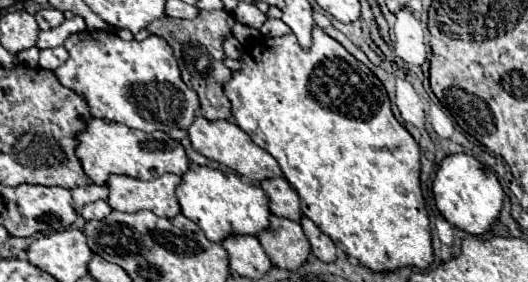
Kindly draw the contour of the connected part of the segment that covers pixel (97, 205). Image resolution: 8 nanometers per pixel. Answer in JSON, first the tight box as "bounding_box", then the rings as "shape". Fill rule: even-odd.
{"bounding_box":[80,200,112,220],"shape":[[[98,200],[98,202],[90,202],[86,204],[80,214],[84,216],[84,220],[102,220],[104,216],[108,216],[112,212],[112,208],[104,202],[104,200]]]}

